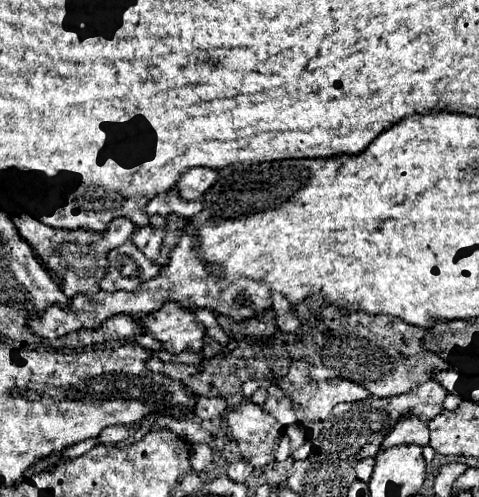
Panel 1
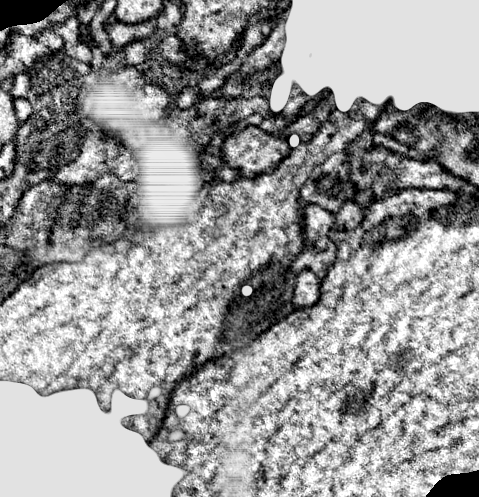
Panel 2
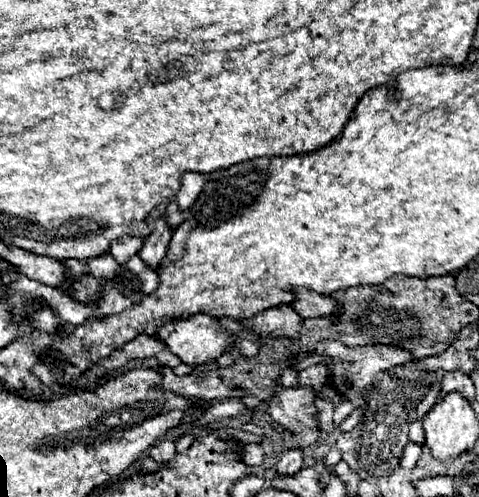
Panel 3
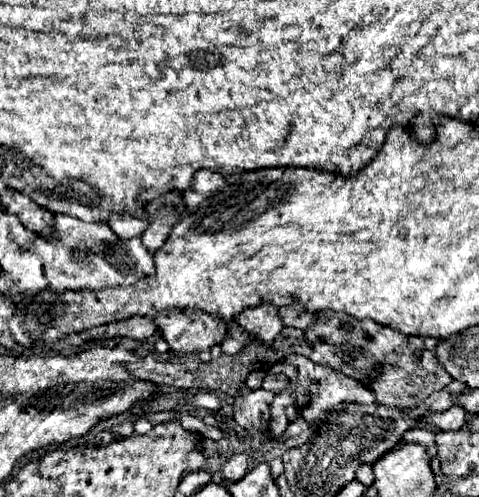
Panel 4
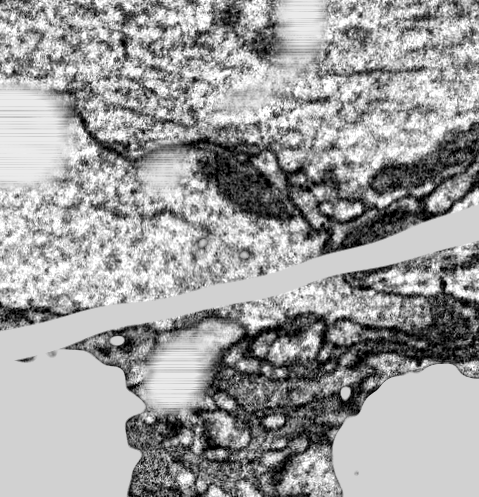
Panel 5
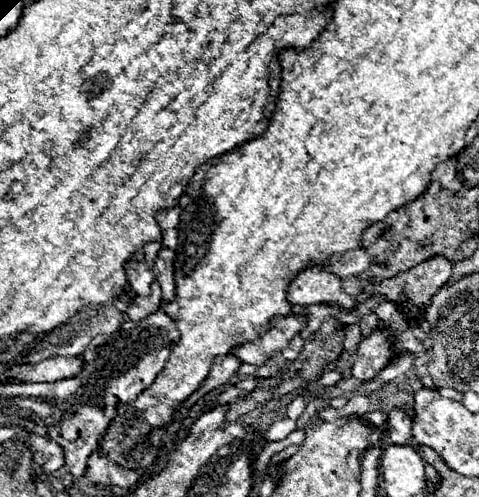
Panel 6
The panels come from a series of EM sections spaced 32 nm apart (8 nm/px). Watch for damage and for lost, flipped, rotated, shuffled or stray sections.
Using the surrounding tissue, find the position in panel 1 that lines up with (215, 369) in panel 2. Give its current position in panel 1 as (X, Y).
(322, 152)

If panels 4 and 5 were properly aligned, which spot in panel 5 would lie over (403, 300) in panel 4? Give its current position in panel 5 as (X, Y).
(62, 282)

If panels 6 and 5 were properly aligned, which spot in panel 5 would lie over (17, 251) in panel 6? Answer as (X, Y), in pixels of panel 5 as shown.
(398, 77)

